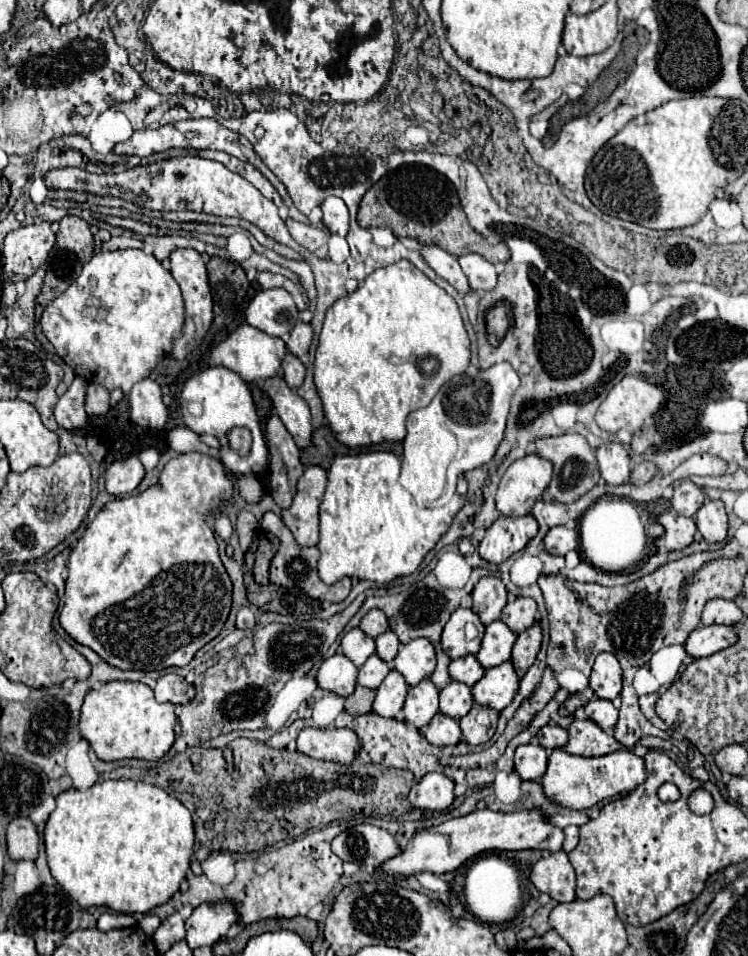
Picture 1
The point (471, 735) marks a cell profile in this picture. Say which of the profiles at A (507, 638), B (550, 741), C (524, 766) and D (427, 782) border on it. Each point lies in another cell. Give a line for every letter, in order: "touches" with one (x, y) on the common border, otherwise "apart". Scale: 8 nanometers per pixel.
A: apart
B: apart
C: apart
D: apart

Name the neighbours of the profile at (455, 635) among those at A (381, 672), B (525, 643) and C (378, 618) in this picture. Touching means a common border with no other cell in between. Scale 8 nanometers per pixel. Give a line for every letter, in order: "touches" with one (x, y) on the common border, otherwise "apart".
A: apart
B: apart
C: apart

